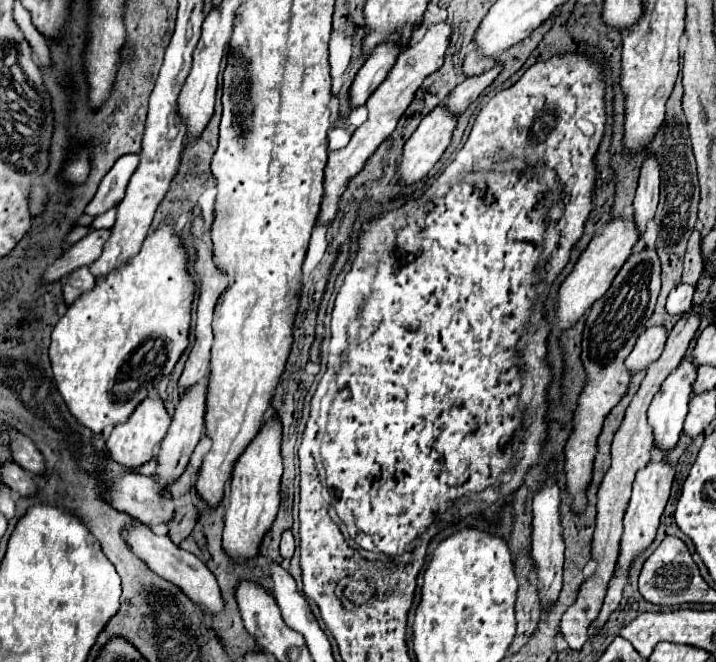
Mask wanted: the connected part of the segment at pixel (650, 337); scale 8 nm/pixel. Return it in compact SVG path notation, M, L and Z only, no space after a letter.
M650 326L640 334L634 350L630 352L626 360L626 366L630 366L632 374L646 368L650 362L654 362L654 358L658 358L658 354L662 354L666 336L668 334L664 326Z

